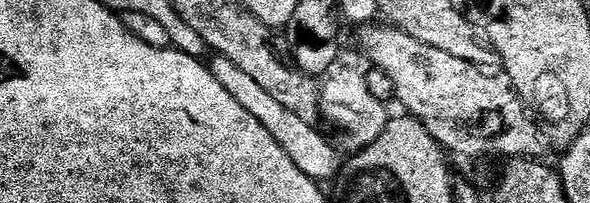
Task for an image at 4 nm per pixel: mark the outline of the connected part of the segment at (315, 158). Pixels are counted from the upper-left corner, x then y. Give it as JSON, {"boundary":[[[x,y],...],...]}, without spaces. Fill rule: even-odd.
{"boundary":[[[219,55],[211,59],[213,61],[210,61],[210,68],[214,79],[218,79],[218,83],[222,83],[222,87],[226,87],[226,91],[230,91],[230,95],[234,95],[234,99],[238,99],[238,103],[242,103],[242,107],[246,107],[246,111],[250,111],[250,115],[254,115],[254,119],[258,119],[258,123],[262,123],[266,131],[270,131],[270,135],[274,135],[278,147],[282,147],[282,151],[286,151],[286,155],[290,155],[290,159],[298,163],[298,171],[302,171],[317,183],[325,183],[324,181],[328,180],[331,182],[341,172],[342,157],[336,154],[331,143],[319,133],[316,125],[306,123],[306,119],[298,119],[298,115],[286,111],[282,103],[262,91],[261,85],[254,83],[254,79],[250,79],[250,75],[245,75],[240,68],[234,67],[230,59]]]}

